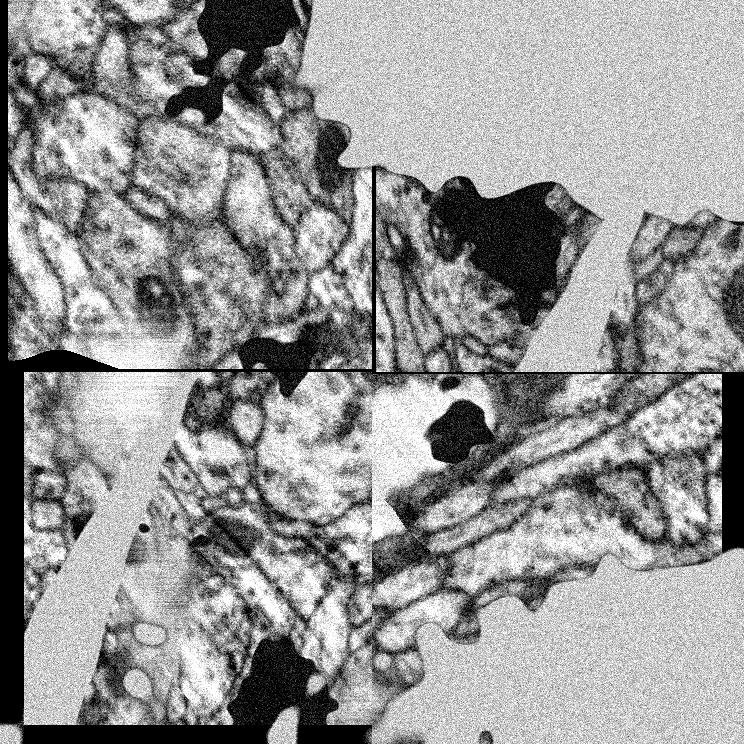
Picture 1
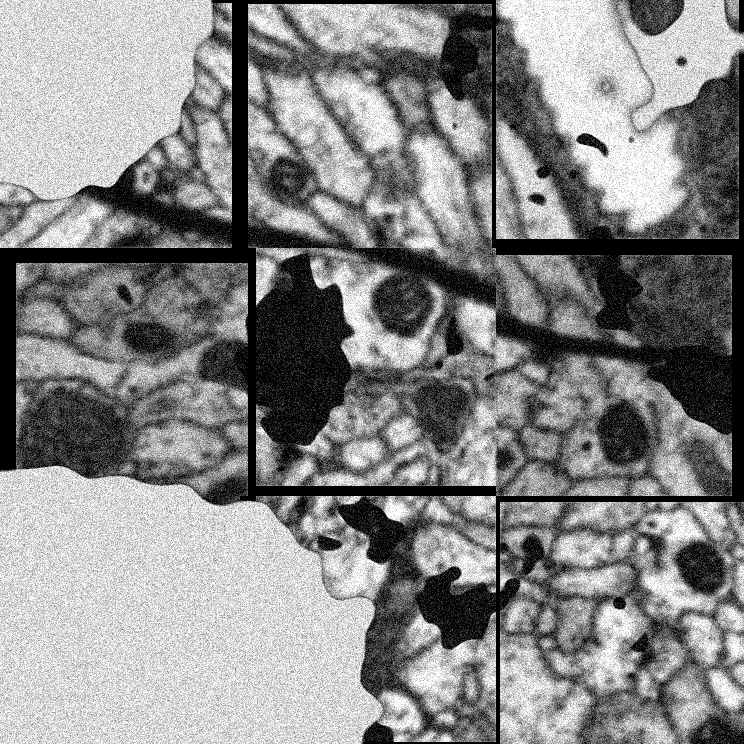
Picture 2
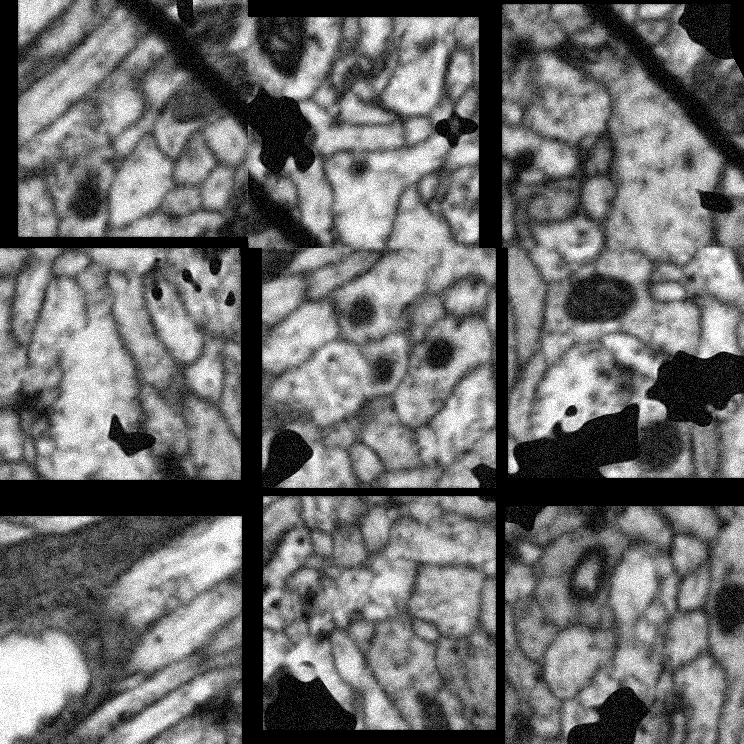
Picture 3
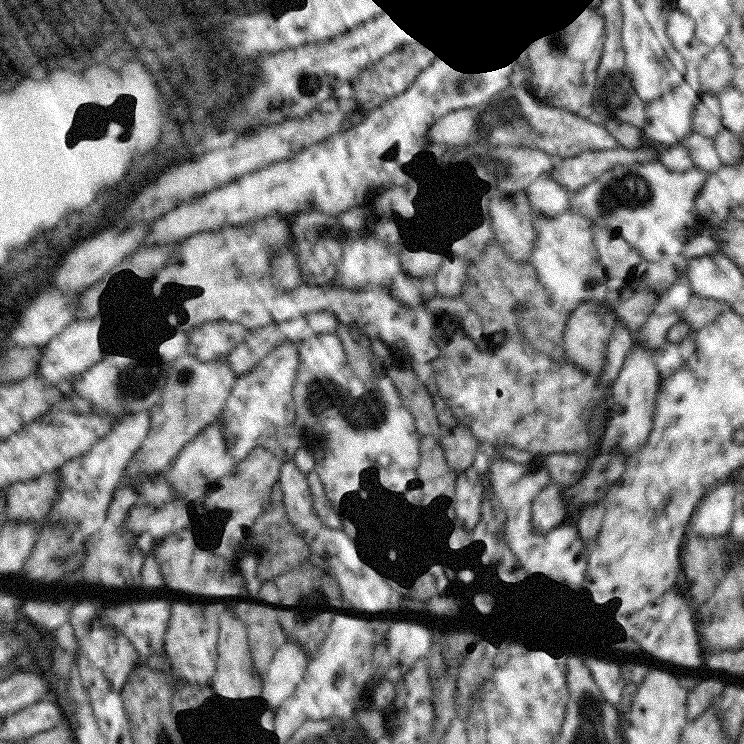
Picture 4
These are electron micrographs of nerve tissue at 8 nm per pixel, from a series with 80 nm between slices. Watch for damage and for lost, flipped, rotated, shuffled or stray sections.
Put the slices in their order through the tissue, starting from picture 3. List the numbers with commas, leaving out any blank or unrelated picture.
3, 1, 4, 2

